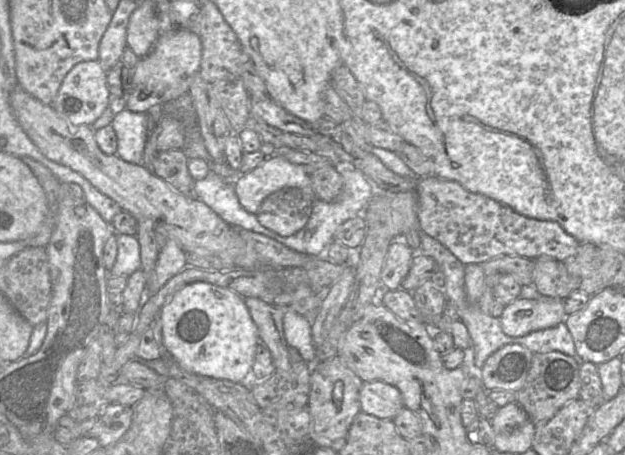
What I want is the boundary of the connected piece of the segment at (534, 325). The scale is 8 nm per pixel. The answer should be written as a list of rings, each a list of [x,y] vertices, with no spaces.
[[[540,297],[529,300],[517,298],[512,303],[505,305],[499,317],[503,332],[510,337],[522,337],[531,332],[554,327],[565,321],[567,317],[564,310],[564,300]]]

